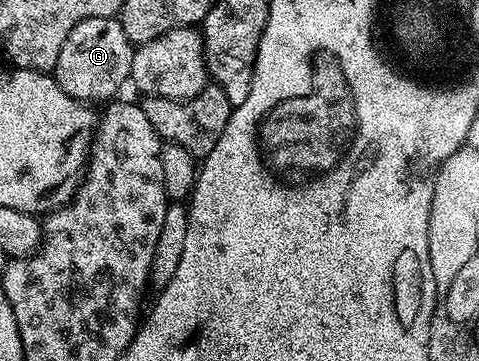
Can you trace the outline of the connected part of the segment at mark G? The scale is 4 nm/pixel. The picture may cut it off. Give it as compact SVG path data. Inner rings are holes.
M116 16L86 18L78 22L78 26L70 30L66 42L62 42L62 50L58 54L58 62L54 69L58 86L70 98L81 102L111 101L115 97L112 95L123 84L129 83L133 51L133 45L128 43Z

